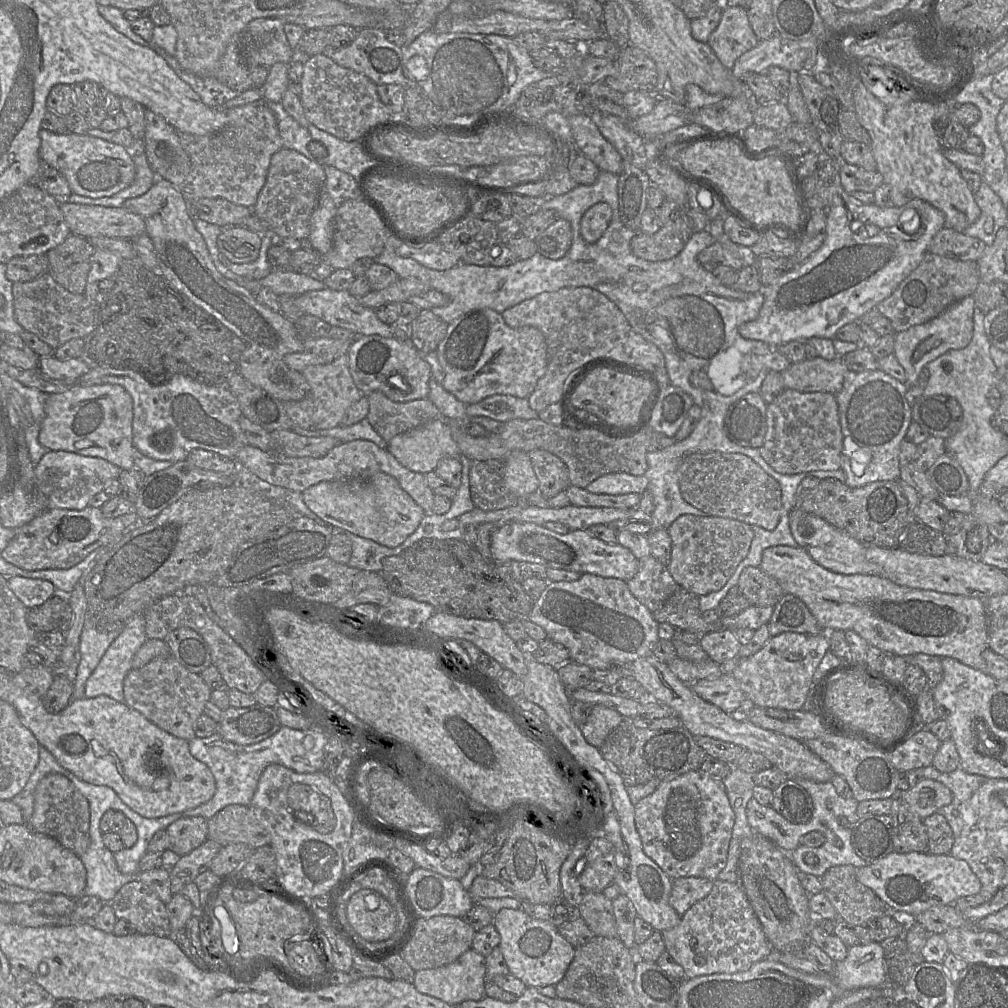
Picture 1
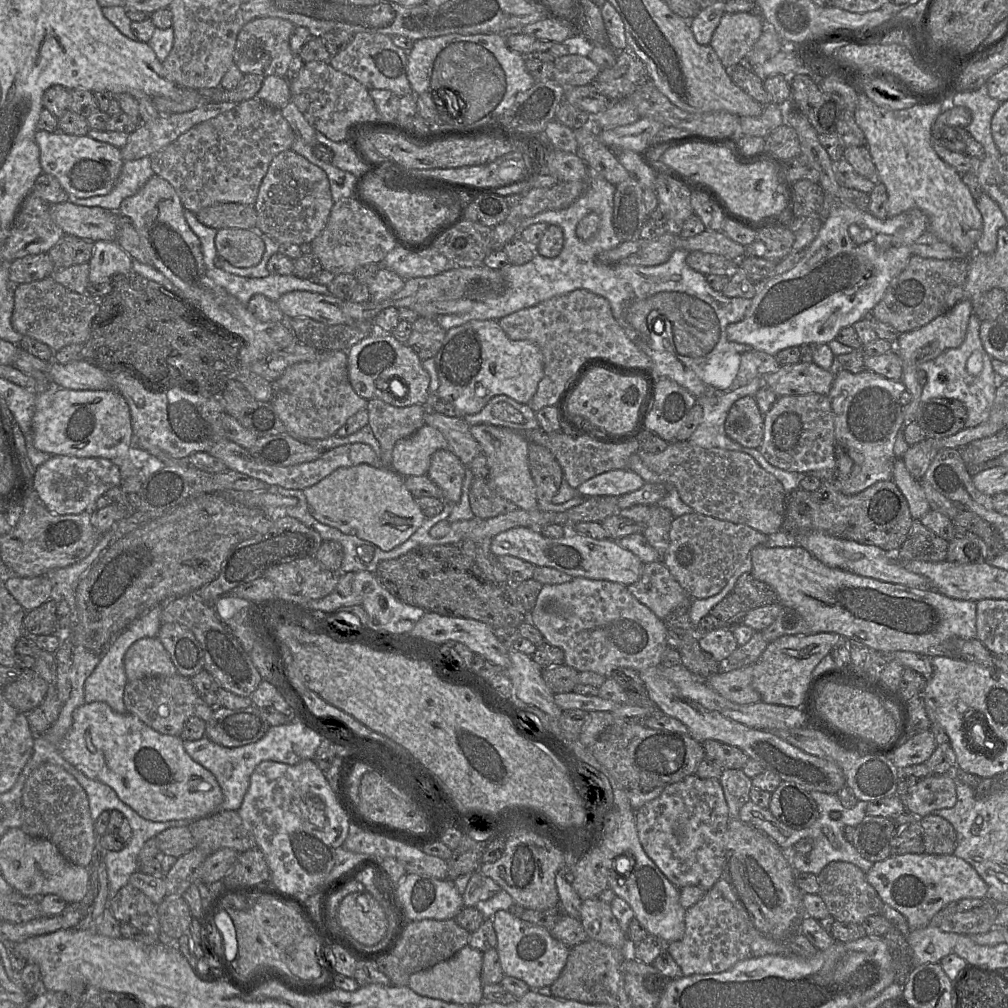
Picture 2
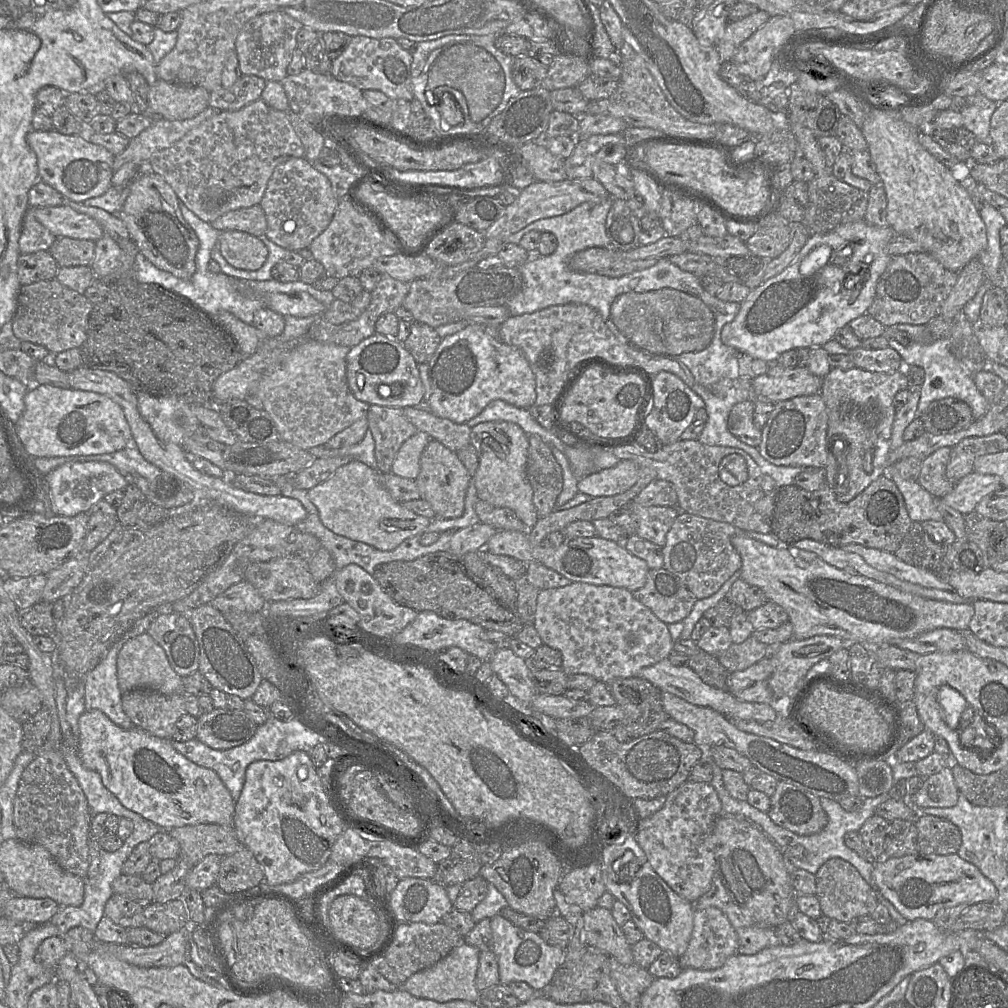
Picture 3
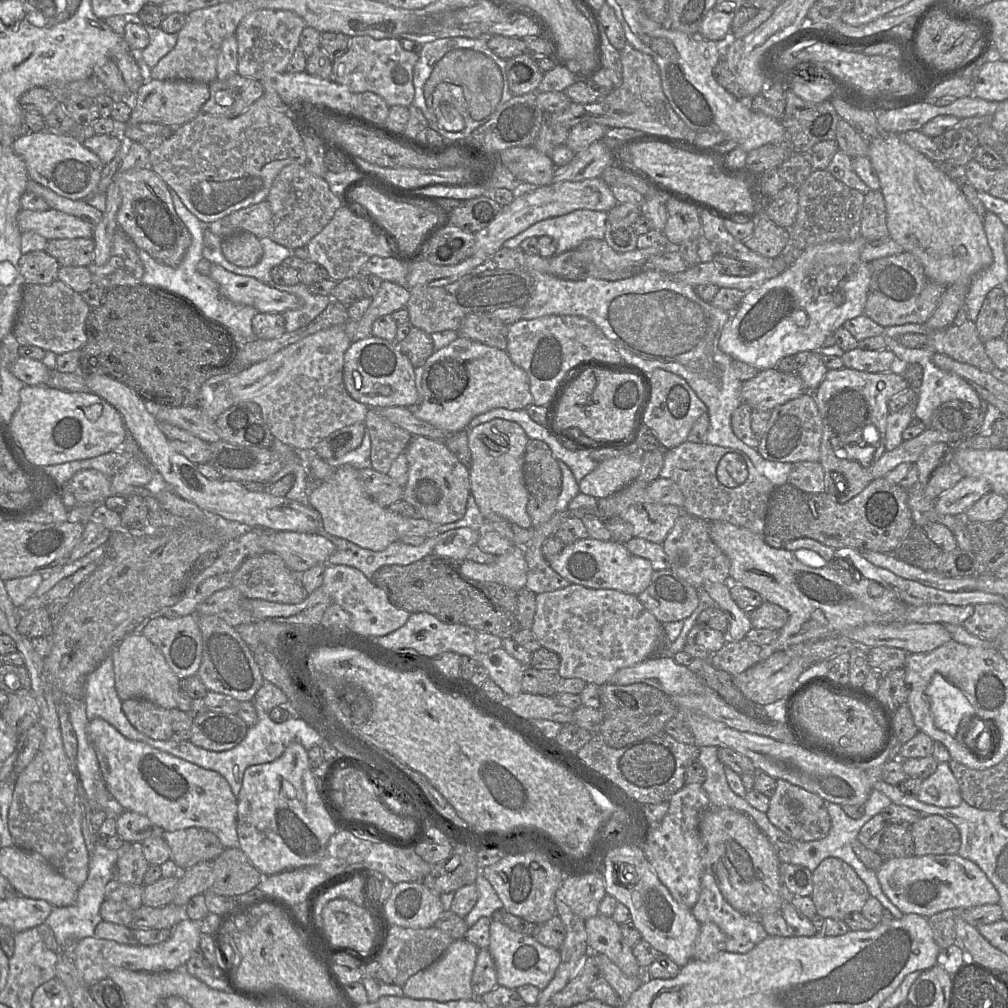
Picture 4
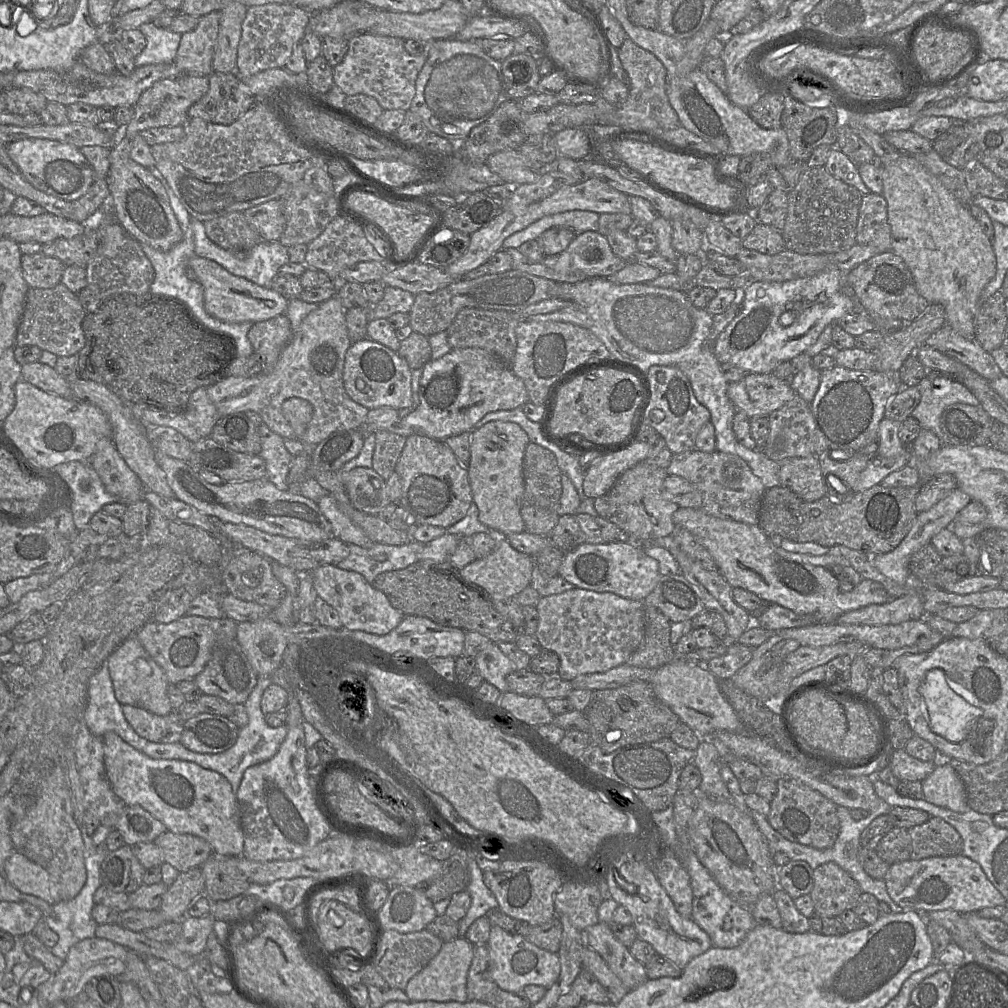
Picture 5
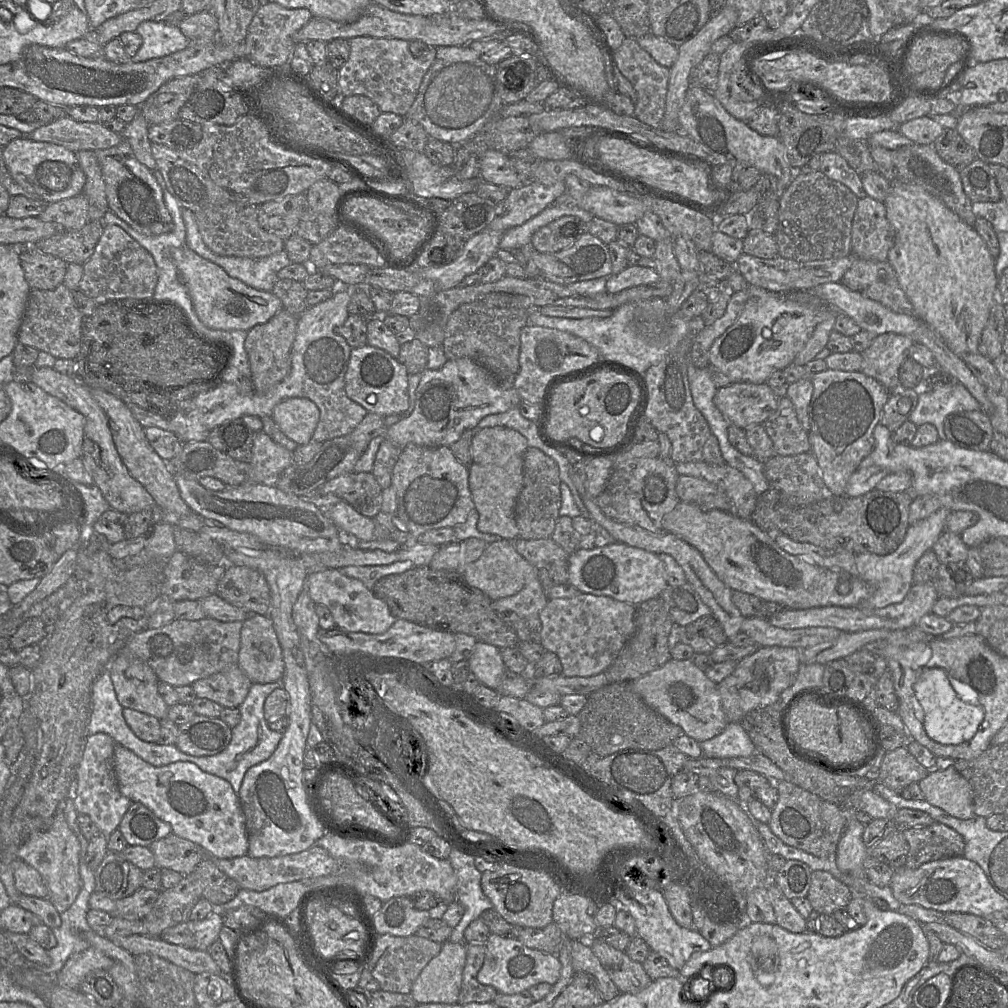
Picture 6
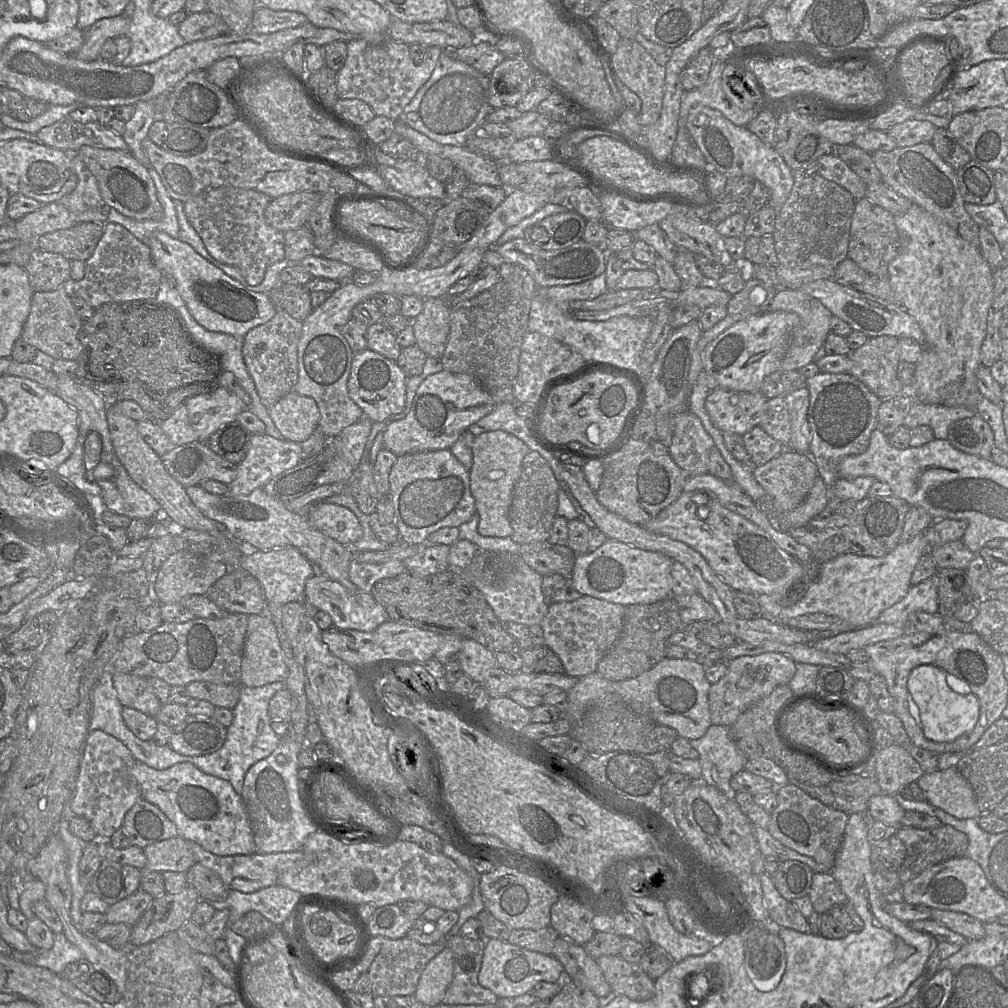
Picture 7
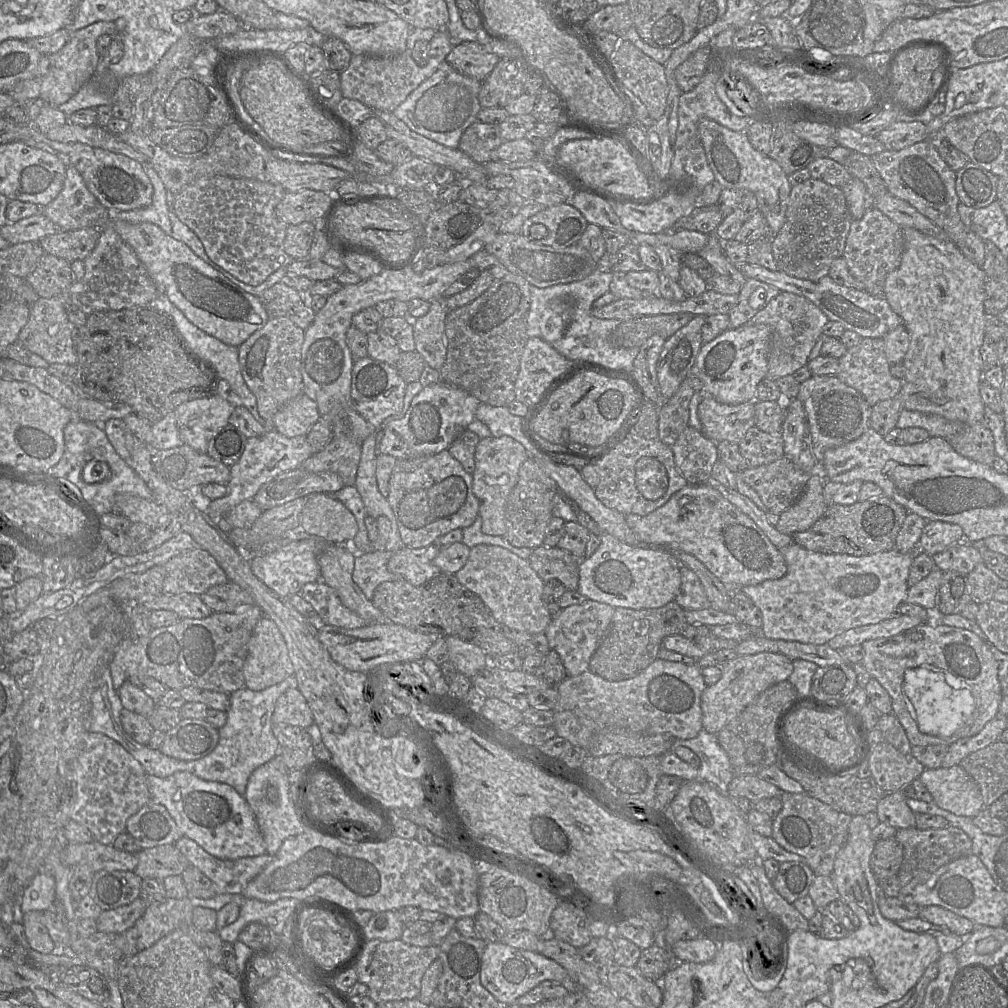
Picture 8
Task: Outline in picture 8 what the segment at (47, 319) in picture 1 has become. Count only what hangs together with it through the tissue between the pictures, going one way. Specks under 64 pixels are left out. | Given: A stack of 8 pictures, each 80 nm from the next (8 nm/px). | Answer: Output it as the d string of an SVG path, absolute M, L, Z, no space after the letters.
M64 296L39 297L30 306L28 322L19 333L18 339L33 354L37 354L50 364L77 364L78 356L74 348L74 331L77 329L68 319Z

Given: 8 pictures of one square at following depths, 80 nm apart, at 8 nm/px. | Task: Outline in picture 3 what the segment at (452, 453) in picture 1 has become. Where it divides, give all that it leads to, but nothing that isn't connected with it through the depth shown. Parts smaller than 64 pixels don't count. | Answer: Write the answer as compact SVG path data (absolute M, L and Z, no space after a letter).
M421 431L407 439L396 454L391 473L415 480L420 472L420 457L430 440L431 437Z

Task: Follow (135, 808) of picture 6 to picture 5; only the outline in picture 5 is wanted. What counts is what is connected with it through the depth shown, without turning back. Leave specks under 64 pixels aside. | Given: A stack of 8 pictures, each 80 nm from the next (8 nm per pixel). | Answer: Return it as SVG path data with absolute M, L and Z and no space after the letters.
M138 805L125 806L115 828L122 835L125 844L153 842L167 831L167 827L148 811Z

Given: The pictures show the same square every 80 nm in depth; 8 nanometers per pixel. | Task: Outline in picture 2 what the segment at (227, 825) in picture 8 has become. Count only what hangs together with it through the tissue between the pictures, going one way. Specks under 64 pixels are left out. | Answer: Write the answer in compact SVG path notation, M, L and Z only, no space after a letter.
M96 701L74 710L72 726L59 750L67 762L86 777L110 786L144 819L194 821L221 811L223 793L215 776L185 751L183 741L155 731L131 713L120 714Z

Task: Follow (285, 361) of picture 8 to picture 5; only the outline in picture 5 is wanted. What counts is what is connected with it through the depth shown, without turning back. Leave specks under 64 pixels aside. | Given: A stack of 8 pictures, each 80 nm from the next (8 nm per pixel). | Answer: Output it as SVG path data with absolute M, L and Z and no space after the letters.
M285 314L252 323L248 338L254 353L260 358L262 372L270 372L275 367L293 332Z

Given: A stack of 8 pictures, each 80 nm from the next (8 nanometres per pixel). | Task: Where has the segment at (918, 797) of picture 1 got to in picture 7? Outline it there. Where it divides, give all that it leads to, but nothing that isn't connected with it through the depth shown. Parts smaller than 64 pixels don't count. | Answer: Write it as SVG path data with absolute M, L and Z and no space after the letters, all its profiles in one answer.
M956 766L926 772L917 783L930 804L958 819L978 819L982 815L972 787Z

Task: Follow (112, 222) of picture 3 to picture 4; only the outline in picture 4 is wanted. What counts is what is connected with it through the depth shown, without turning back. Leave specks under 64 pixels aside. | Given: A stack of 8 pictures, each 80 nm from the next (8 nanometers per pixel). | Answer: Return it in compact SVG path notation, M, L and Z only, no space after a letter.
M29 179L26 192L34 193L42 197L50 209L55 209L66 214L78 217L96 226L101 218L102 212L89 205L86 200L72 200L54 193L52 190Z

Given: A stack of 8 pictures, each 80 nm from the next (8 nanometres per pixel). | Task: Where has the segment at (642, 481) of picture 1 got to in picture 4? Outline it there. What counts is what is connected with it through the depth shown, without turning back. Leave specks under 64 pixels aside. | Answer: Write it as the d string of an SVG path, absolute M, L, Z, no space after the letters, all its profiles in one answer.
M635 447L626 454L600 462L578 483L579 491L601 499L633 482L640 473L644 453Z

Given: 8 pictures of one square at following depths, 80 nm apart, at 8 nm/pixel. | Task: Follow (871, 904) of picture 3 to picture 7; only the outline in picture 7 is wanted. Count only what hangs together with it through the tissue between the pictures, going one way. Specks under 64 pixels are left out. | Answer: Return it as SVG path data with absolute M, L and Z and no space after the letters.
M830 872L813 873L812 885L808 896L812 902L814 911L819 914L829 912L836 904L845 905L848 901L839 883Z

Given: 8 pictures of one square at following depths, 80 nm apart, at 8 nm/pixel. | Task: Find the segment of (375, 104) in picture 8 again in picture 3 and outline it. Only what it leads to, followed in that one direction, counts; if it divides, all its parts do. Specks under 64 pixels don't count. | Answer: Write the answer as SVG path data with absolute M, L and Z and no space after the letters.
M353 36L347 48L332 60L331 75L360 90L378 90L393 100L414 99L411 64L412 54L403 49L394 38Z

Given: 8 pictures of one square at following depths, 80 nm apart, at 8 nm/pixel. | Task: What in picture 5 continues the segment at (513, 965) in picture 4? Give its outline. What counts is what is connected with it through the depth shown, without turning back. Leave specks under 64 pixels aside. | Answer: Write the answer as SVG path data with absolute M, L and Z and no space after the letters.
M496 925L491 926L487 948L488 979L493 980L502 990L517 992L527 985L540 985L548 989L559 978L561 963L558 953L539 948L522 935L512 934Z

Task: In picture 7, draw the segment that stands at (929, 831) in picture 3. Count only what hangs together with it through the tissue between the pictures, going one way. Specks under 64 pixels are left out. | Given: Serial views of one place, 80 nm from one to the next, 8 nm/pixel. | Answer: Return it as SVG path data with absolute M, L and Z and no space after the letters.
M948 824L932 829L898 827L896 836L906 846L906 857L899 870L901 885L929 867L966 856L969 845L967 835Z

